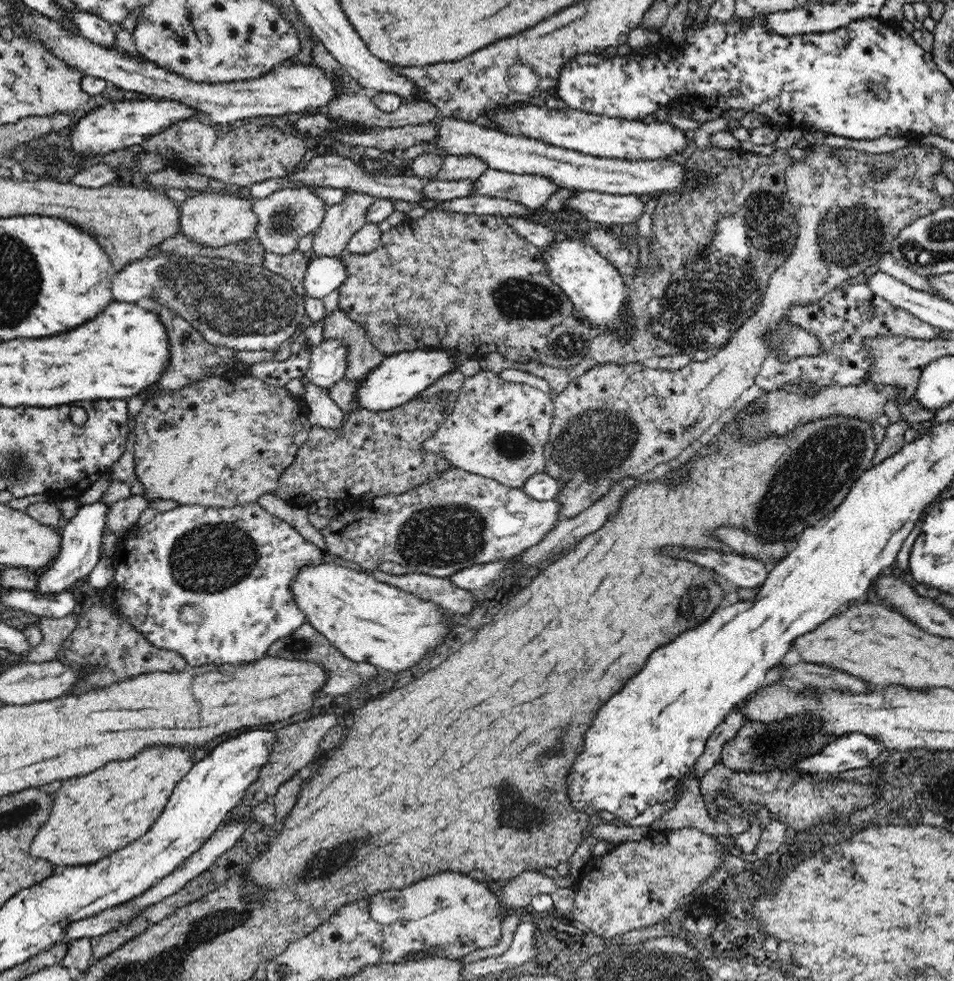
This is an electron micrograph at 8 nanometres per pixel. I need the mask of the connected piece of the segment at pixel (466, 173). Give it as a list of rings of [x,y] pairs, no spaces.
[[[447,156],[442,164],[438,180],[471,180],[478,179],[489,168],[476,156]]]

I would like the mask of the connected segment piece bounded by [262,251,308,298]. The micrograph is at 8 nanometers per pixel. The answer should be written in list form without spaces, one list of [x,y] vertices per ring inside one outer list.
[[[300,251],[278,255],[265,252],[262,266],[272,270],[275,274],[282,276],[284,280],[290,281],[294,291],[302,297],[308,294],[304,288],[304,278],[308,266],[308,260]]]

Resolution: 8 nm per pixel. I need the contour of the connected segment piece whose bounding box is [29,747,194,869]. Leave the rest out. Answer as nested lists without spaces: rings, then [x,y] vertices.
[[[150,748],[134,760],[110,762],[86,776],[65,780],[53,796],[52,810],[44,824],[38,829],[30,843],[29,853],[34,858],[44,858],[51,862],[56,869],[66,866],[82,866],[94,864],[101,858],[110,856],[113,852],[124,848],[146,834],[150,827],[160,818],[174,788],[194,766],[192,751],[170,748]]]

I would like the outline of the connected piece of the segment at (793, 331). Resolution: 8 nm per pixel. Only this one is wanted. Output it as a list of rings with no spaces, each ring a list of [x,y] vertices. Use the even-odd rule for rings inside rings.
[[[789,316],[780,319],[767,334],[767,346],[779,350],[783,362],[790,362],[798,356],[818,356],[822,354],[822,343],[818,335],[806,331],[800,325],[792,325]]]

